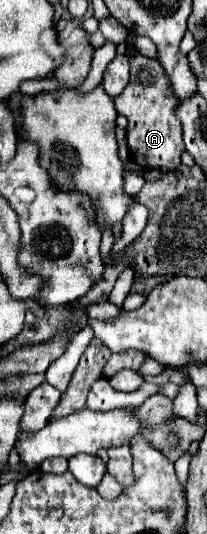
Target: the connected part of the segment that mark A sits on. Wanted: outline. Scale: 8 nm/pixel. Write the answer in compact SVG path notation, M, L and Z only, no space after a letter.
M138 49L130 51L130 83L114 99L118 113L128 117L126 133L128 133L130 155L144 169L168 169L168 171L178 169L182 165L180 155L184 151L182 125L174 115L178 97L174 97L172 93L168 95L168 81L164 81L164 77L160 77L160 79L156 77L156 81L152 81L152 85L142 85L138 81L140 67L152 69L152 73L160 71L160 63L156 59L142 55Z

